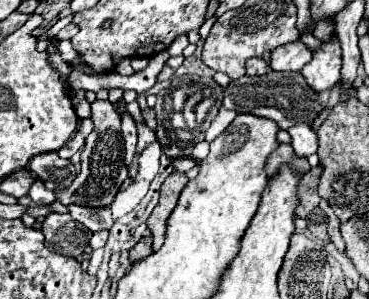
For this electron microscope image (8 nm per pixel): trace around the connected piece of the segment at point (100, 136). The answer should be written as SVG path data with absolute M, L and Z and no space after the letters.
M97 100L91 104L91 120L95 122L93 132L87 136L83 152L81 152L81 172L73 180L69 188L57 190L57 200L65 206L79 204L89 208L107 208L111 206L117 190L127 178L125 166L125 144L121 136L121 116L109 100Z

